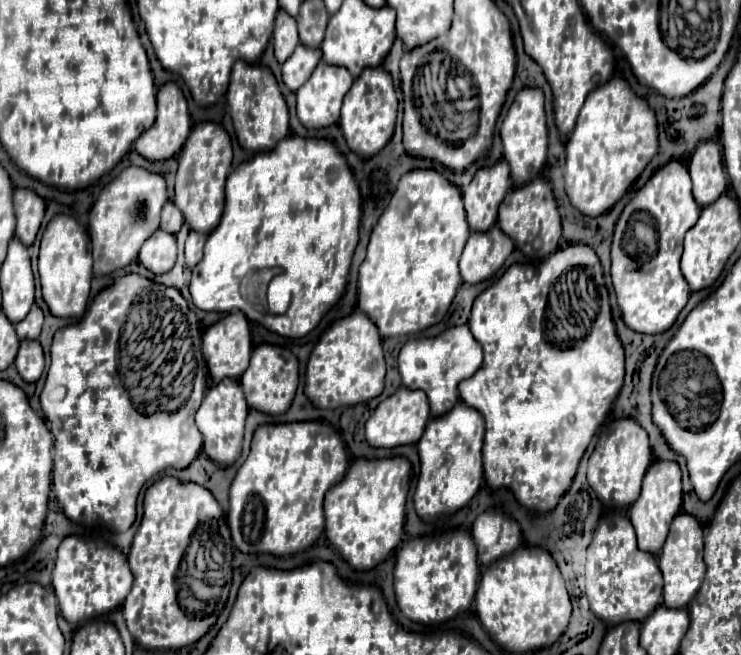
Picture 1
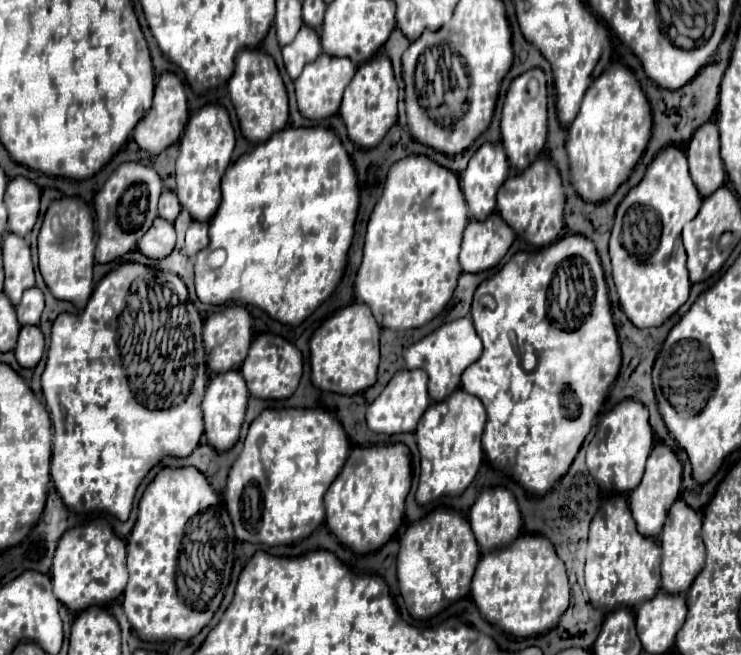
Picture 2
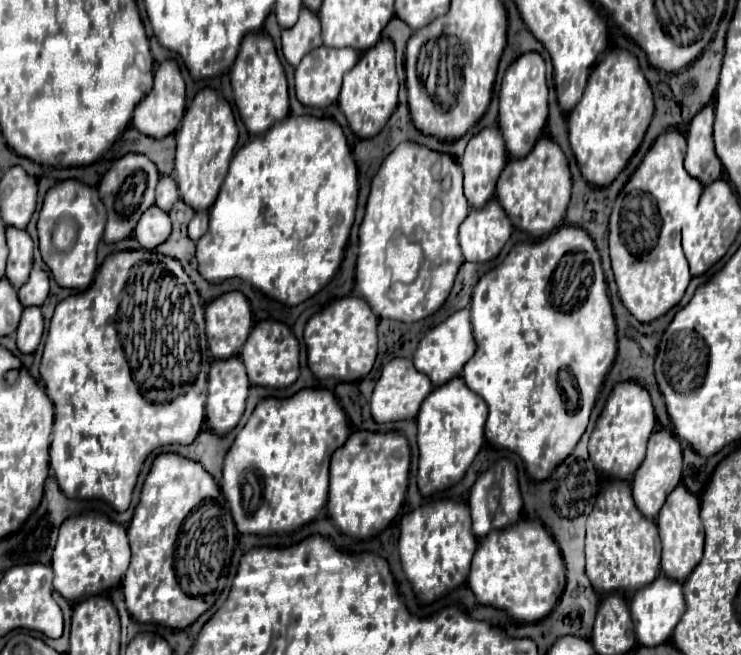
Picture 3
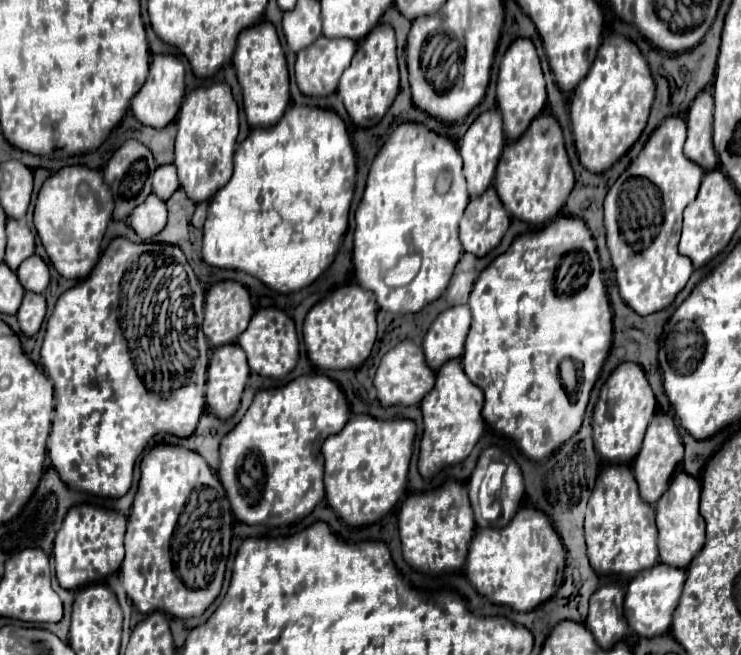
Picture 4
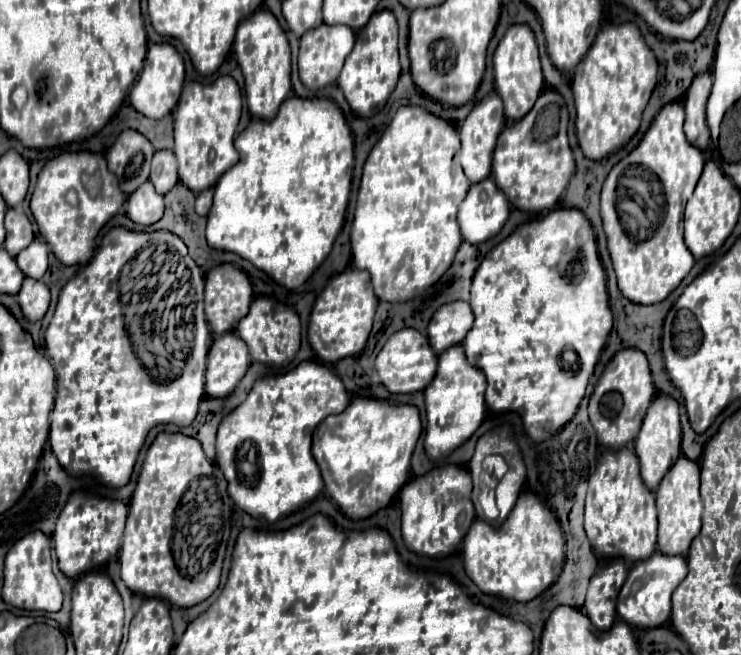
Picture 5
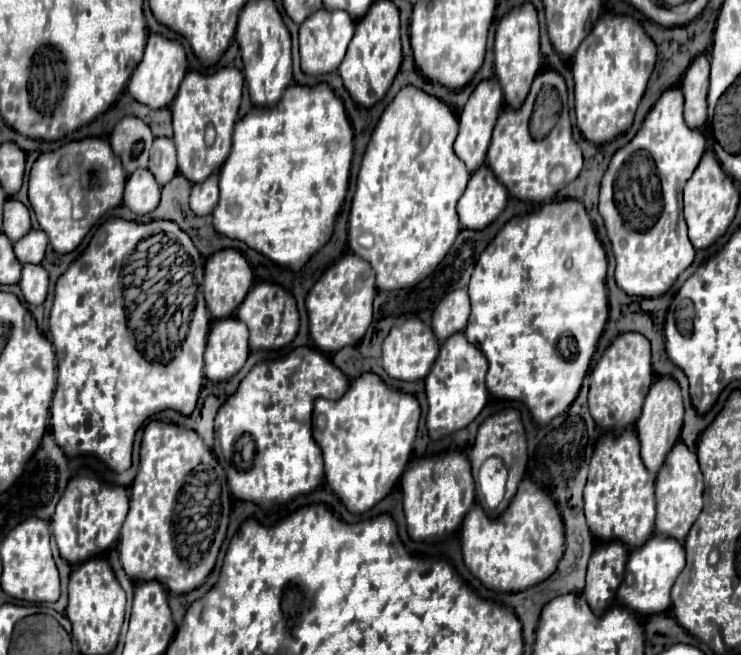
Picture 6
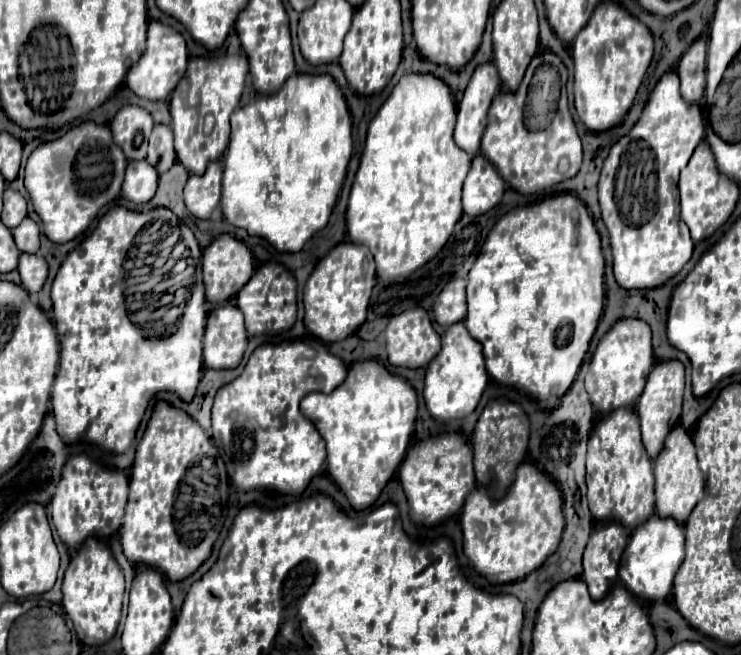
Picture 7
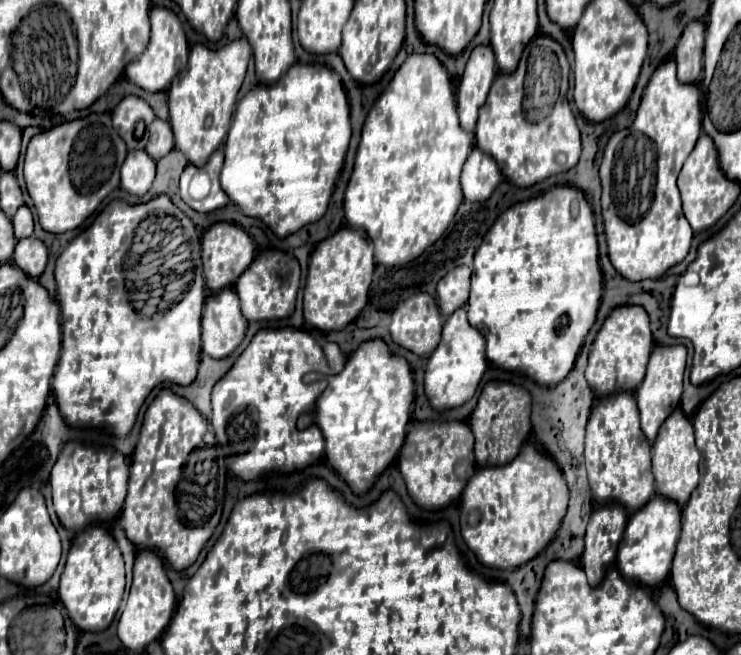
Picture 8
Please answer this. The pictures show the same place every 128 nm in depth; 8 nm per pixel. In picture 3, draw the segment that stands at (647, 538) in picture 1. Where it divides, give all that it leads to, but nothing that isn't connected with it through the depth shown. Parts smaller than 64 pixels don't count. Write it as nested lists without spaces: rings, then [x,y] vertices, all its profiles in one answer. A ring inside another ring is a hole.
[[[660,428],[656,432],[652,432],[650,440],[648,440],[648,452],[644,458],[644,464],[640,464],[640,468],[636,470],[634,478],[632,478],[632,494],[636,500],[638,510],[646,516],[646,518],[656,518],[666,496],[680,484],[682,478],[682,448],[680,442],[676,440],[676,436],[668,430],[668,428]]]

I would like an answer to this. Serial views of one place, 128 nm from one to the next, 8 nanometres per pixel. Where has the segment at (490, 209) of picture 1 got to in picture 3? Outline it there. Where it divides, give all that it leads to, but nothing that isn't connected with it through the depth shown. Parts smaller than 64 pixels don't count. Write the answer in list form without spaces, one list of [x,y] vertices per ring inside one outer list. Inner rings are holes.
[[[498,126],[482,128],[468,140],[460,160],[464,170],[464,194],[472,208],[482,208],[496,188],[496,180],[508,160]]]

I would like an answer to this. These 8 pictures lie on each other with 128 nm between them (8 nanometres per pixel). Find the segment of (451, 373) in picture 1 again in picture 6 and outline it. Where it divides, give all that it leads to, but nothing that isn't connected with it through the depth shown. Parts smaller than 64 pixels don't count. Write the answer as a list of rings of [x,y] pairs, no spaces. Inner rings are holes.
[[[458,288],[456,292],[450,292],[440,300],[432,314],[432,328],[440,342],[444,342],[450,334],[462,332],[466,328],[470,316],[470,300],[468,292],[464,288]]]

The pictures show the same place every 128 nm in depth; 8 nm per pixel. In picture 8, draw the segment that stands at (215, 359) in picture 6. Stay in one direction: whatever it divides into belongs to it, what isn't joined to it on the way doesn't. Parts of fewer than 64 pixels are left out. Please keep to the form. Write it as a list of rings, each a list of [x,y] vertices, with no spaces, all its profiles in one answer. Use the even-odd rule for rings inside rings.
[[[234,288],[210,294],[202,312],[202,352],[212,358],[230,356],[244,340],[246,326]]]

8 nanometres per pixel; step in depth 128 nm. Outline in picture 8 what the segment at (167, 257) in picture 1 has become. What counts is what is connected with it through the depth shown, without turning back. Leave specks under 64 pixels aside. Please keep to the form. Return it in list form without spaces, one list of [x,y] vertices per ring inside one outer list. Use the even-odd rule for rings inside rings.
[[[146,150],[128,152],[122,168],[122,188],[130,194],[142,196],[152,186],[156,172],[156,160],[148,156]]]

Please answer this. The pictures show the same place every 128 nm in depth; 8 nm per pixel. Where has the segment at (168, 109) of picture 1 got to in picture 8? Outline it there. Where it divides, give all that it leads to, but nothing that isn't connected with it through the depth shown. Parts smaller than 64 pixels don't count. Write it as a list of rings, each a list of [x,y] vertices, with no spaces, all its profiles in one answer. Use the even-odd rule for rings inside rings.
[[[160,6],[152,8],[150,24],[152,24],[150,42],[148,42],[144,54],[138,56],[136,60],[132,60],[132,64],[128,64],[126,76],[128,76],[128,80],[138,84],[140,88],[144,88],[148,92],[158,92],[158,90],[166,90],[168,84],[172,82],[172,78],[180,70],[186,68],[188,42],[186,42],[186,34],[184,34],[180,18],[172,10],[168,10],[168,8],[160,8]]]

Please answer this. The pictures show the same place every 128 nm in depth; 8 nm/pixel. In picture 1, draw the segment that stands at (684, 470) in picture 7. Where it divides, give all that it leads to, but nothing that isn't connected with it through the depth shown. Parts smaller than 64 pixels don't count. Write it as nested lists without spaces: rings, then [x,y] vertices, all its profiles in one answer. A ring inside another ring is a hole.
[[[684,512],[676,514],[672,520],[668,538],[664,542],[664,548],[658,556],[658,566],[664,574],[664,604],[668,608],[686,608],[692,596],[698,592],[704,580],[704,572],[706,572],[702,548],[704,548],[702,524],[690,514],[684,514]]]

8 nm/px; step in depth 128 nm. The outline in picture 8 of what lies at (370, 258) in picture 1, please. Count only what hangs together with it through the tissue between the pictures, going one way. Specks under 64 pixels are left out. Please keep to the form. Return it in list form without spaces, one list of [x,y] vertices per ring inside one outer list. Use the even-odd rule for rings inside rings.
[[[410,54],[404,60],[404,64],[394,72],[390,84],[378,96],[378,100],[372,104],[372,108],[370,108],[366,120],[364,120],[362,138],[360,138],[360,144],[358,144],[358,150],[356,150],[356,158],[354,158],[354,170],[352,170],[352,176],[350,176],[348,188],[346,188],[346,196],[344,196],[344,214],[346,214],[348,226],[364,228],[368,232],[368,236],[374,242],[374,260],[378,264],[402,266],[402,264],[418,258],[432,242],[436,242],[444,234],[444,230],[452,222],[458,206],[464,200],[464,194],[462,194],[460,185],[460,175],[462,164],[466,162],[466,158],[468,158],[472,148],[474,148],[474,136],[470,132],[464,132],[464,128],[460,128],[456,100],[454,100],[454,90],[452,90],[452,82],[450,82],[450,76],[448,76],[446,68],[440,64],[440,60],[434,54]]]

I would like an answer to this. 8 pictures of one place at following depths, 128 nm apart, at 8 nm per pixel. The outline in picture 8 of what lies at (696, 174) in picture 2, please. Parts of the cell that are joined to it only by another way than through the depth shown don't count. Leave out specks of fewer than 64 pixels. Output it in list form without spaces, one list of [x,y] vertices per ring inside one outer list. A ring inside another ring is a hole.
[[[692,20],[680,36],[674,60],[678,64],[678,80],[684,84],[698,82],[702,74],[702,52],[704,52],[704,22]]]

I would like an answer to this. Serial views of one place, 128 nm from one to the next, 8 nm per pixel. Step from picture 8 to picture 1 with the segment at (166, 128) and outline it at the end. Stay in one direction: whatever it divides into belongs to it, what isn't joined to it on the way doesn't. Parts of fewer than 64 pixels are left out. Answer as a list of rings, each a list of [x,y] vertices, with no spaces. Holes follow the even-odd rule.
[[[168,200],[162,208],[162,222],[160,222],[160,228],[170,232],[170,234],[176,234],[180,230],[180,226],[184,224],[184,216],[182,212],[176,208],[176,204],[172,200]]]

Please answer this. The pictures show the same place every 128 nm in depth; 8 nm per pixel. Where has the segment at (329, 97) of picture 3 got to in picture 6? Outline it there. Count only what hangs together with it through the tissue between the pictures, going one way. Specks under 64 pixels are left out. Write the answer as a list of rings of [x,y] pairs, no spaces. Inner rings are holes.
[[[328,8],[316,10],[304,24],[300,24],[300,56],[302,56],[302,70],[310,76],[334,72],[348,48],[348,42],[354,34],[354,20],[348,16],[348,12],[328,12]]]

